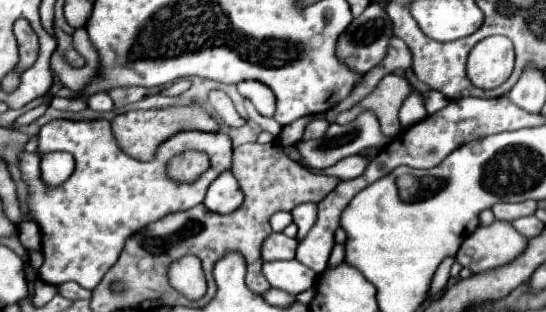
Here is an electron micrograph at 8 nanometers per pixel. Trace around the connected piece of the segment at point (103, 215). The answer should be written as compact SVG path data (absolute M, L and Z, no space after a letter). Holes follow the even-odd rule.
M59 119L47 123L39 131L37 151L19 153L21 175L29 187L29 215L41 229L43 265L39 267L39 277L55 287L75 281L89 291L95 289L103 275L115 265L125 241L135 235L135 231L147 227L147 223L153 223L155 219L163 219L163 215L185 211L203 203L211 181L215 181L221 171L231 167L231 151L231 137L223 131L179 131L157 147L155 159L135 161L119 149L111 131L111 123L105 119ZM187 149L205 151L211 159L211 167L191 185L173 183L165 175L167 159ZM53 151L67 151L75 157L73 175L57 187L49 187L41 179L39 167L41 153Z

